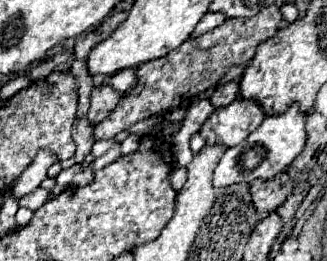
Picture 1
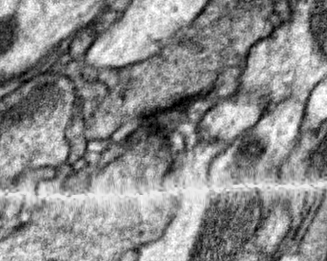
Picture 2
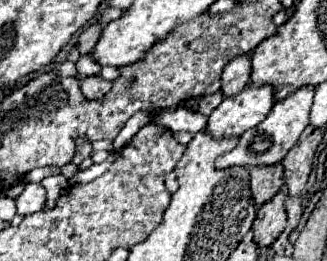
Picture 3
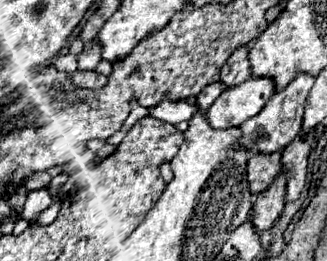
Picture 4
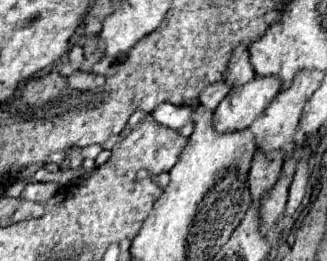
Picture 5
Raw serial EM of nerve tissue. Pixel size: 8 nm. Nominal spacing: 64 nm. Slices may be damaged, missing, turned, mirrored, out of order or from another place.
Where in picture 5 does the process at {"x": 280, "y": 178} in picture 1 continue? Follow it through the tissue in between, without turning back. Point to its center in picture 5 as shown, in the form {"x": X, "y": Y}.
{"x": 264, "y": 172}

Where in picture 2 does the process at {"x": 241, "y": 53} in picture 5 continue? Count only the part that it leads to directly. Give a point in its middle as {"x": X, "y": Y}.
{"x": 229, "y": 84}

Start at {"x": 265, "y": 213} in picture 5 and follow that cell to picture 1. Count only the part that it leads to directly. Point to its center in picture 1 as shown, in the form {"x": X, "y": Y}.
{"x": 257, "y": 251}

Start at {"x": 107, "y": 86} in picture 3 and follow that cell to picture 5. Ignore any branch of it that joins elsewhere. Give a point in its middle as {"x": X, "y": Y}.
{"x": 80, "y": 80}

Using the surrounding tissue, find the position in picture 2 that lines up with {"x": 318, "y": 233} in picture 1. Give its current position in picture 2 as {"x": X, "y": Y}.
{"x": 323, "y": 232}

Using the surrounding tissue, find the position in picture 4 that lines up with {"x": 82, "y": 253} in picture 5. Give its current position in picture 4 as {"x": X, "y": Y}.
{"x": 85, "y": 260}

